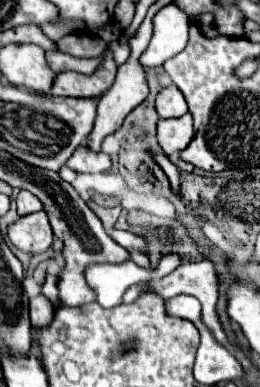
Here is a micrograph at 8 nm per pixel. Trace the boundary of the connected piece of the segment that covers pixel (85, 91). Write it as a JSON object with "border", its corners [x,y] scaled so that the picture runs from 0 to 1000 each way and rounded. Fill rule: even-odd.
{"border":[[[404,127],[388,173],[358,194],[312,194],[296,183],[242,183],[235,194],[212,199],[196,245],[235,245],[235,251],[388,251],[442,204],[450,168],[435,158],[435,132]]]}

